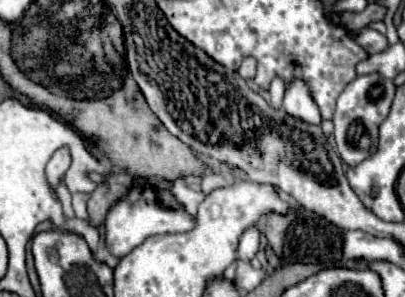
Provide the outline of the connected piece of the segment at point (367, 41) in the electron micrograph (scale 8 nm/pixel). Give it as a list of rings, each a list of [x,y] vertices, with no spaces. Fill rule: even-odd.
[[[364,27],[364,29],[356,31],[356,33],[354,33],[354,41],[356,41],[368,55],[380,53],[380,51],[384,51],[384,49],[388,47],[386,37],[384,37],[382,33],[370,29],[370,27]]]

